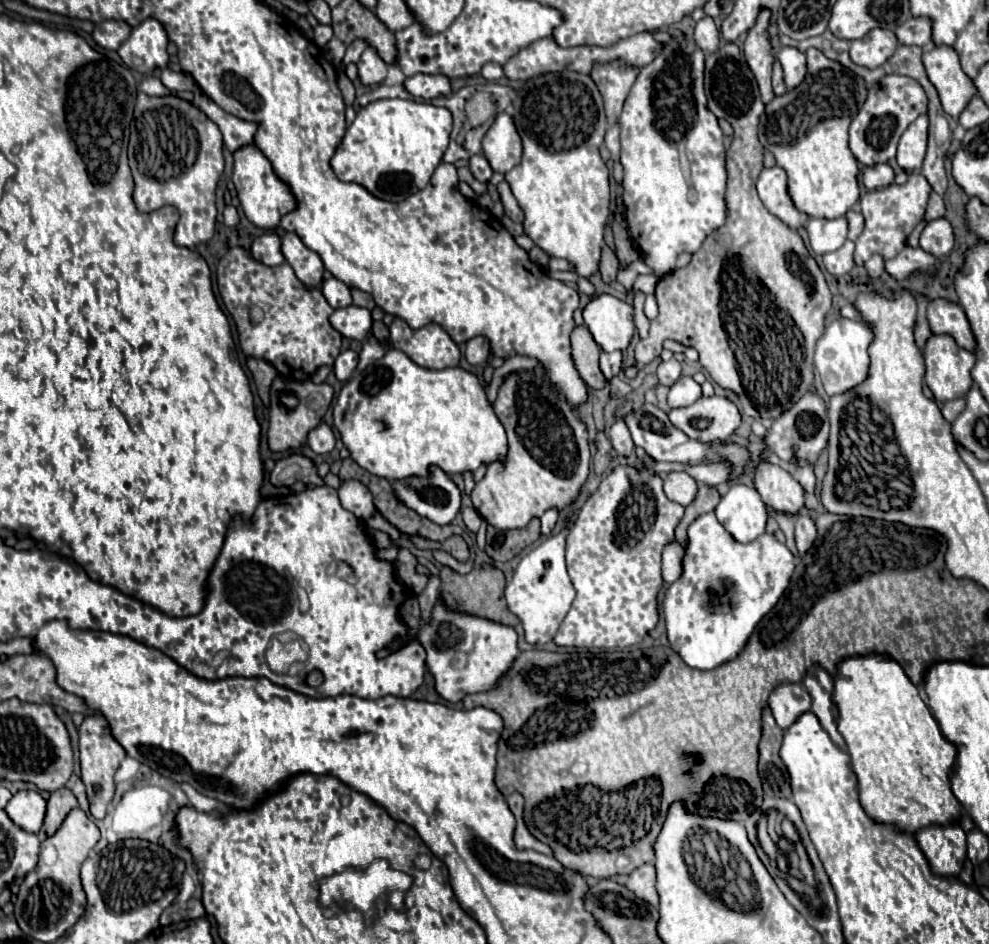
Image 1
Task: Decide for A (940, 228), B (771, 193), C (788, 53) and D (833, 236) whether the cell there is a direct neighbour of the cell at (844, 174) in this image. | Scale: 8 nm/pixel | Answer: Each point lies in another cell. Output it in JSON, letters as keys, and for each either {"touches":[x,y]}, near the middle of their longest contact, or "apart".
{"A":"apart","B":{"touches":[788,191]},"C":{"touches":[805,73]},"D":{"touches":[827,217]}}

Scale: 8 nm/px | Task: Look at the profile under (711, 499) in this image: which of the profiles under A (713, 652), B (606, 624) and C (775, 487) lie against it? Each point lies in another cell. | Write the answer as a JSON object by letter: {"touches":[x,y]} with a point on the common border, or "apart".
{"A":{"touches":[692,522]},"B":{"touches":[678,524]},"C":"apart"}

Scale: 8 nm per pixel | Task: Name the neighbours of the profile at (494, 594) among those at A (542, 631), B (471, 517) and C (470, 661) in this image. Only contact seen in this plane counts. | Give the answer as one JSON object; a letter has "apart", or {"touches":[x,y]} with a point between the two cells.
{"A":{"touches":[506,602]},"B":"apart","C":{"touches":[473,613]}}

